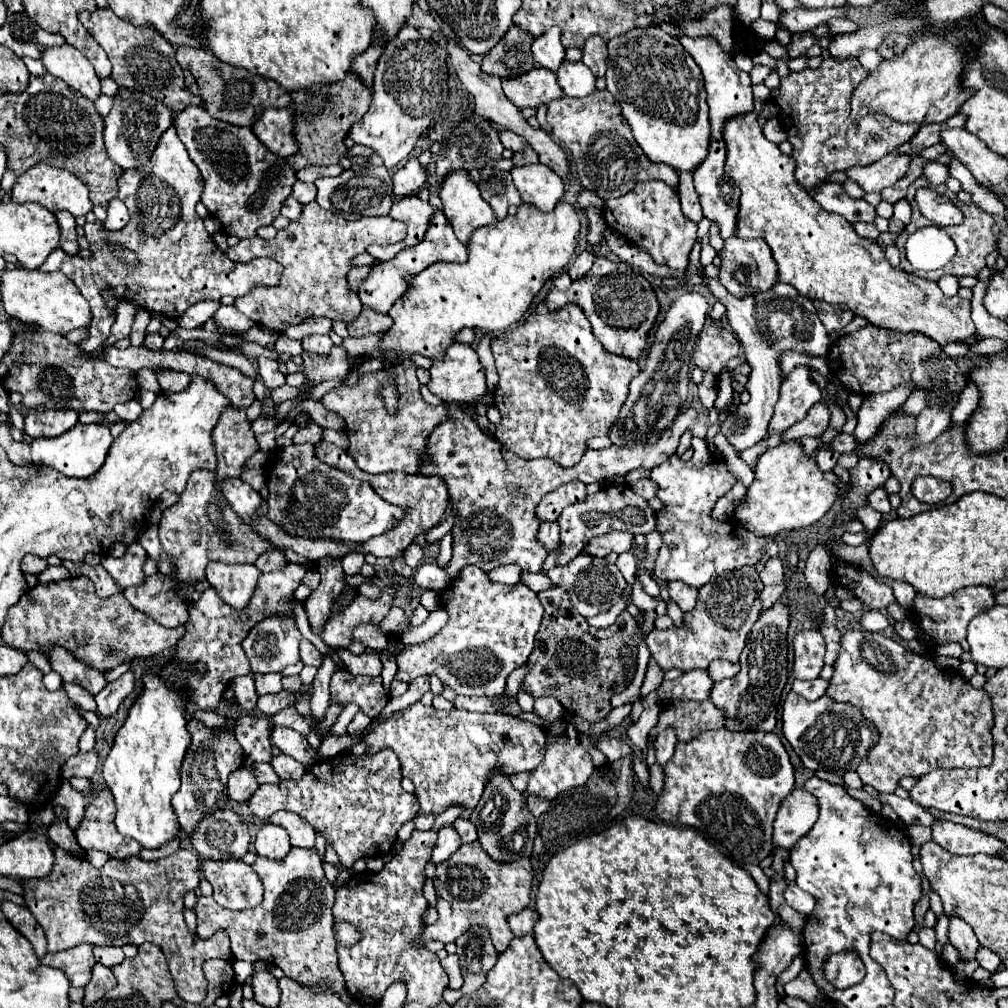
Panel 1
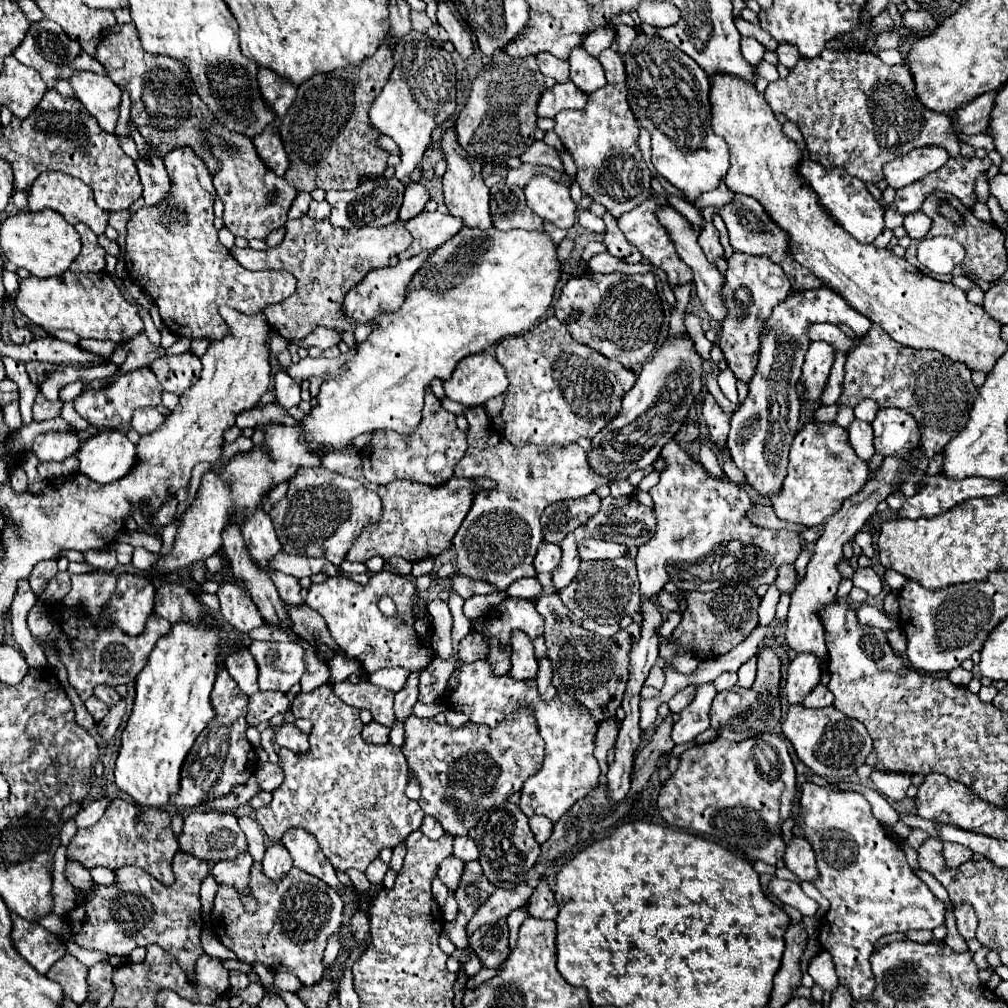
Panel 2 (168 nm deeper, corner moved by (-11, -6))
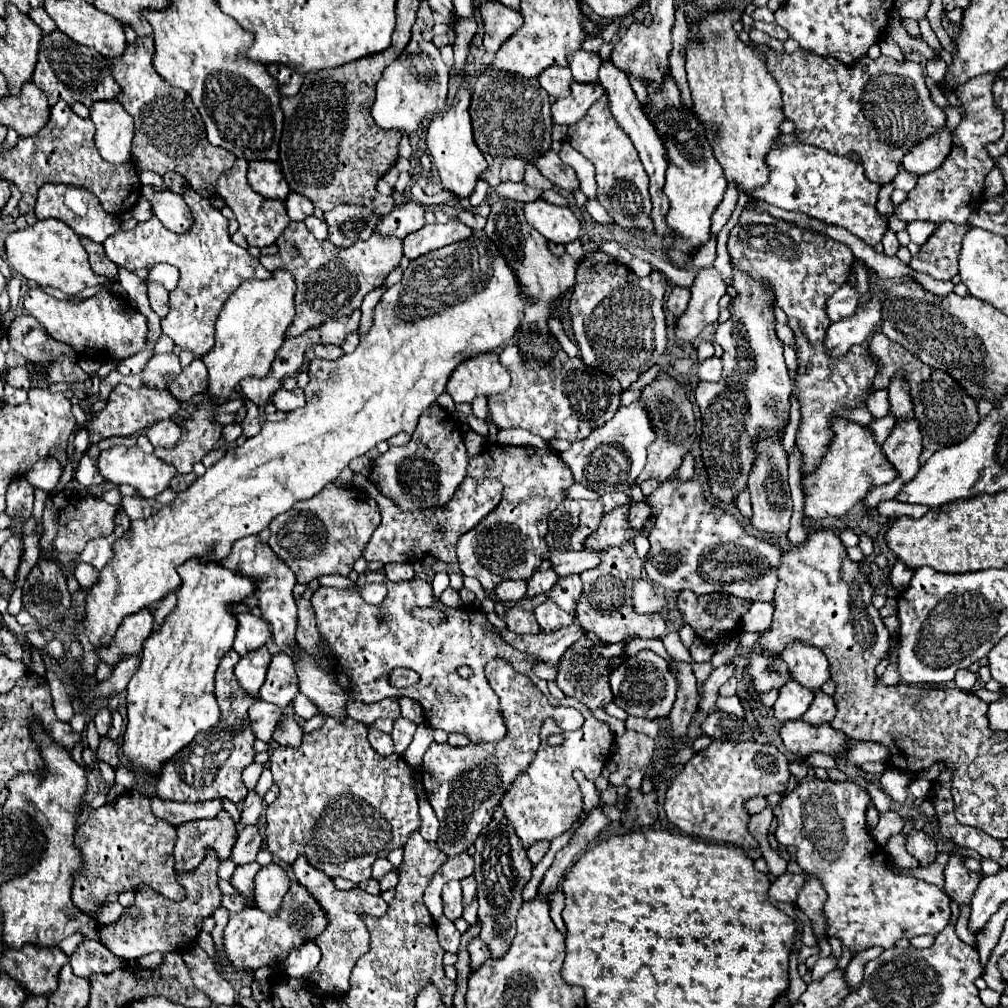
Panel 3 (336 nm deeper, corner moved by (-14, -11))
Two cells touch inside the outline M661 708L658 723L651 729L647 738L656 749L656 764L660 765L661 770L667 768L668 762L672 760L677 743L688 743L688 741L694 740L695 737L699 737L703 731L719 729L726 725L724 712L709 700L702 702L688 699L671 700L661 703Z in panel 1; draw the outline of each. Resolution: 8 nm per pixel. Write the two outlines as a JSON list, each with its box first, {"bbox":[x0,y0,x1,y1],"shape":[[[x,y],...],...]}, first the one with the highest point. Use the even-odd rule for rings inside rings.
[{"bbox":[647,700,726,743],"shape":[[[671,700],[661,703],[661,708],[658,723],[647,738],[650,743],[655,743],[660,733],[671,728],[679,742],[688,743],[699,737],[703,731],[726,725],[724,712],[709,700]]]},{"bbox":[653,728,679,770],"shape":[[[672,728],[663,731],[663,733],[659,734],[659,737],[656,737],[656,742],[653,745],[654,749],[656,749],[656,764],[660,765],[661,770],[667,768],[668,762],[672,760],[677,743],[679,741],[673,733]]]}]

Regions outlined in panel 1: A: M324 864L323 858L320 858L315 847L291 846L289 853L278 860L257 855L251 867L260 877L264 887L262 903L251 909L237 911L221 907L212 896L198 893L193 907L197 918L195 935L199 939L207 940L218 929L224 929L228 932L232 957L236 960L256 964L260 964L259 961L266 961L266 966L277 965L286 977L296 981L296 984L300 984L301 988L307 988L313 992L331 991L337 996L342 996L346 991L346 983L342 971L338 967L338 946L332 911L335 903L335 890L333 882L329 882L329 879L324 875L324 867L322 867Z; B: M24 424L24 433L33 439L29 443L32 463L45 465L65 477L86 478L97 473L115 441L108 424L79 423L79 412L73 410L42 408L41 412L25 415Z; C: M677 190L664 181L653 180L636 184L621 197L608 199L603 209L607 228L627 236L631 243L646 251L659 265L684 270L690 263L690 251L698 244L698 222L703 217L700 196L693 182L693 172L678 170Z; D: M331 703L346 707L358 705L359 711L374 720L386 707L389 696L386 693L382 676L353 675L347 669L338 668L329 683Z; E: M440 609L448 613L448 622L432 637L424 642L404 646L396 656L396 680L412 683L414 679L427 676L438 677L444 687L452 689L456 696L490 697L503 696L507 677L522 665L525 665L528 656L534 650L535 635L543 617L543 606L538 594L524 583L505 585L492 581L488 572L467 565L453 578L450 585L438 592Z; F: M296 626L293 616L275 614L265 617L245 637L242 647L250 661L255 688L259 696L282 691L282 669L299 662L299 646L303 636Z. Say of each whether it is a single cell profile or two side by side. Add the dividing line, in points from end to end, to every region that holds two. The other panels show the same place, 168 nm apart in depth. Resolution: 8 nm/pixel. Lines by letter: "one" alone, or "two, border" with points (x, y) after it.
A: one
B: two, border (78, 422), (58, 435), (40, 436), (33, 439)
C: two, border (677, 190), (681, 210), (696, 224)
D: one
E: one
F: two, border (280, 672), (266, 672), (253, 673)

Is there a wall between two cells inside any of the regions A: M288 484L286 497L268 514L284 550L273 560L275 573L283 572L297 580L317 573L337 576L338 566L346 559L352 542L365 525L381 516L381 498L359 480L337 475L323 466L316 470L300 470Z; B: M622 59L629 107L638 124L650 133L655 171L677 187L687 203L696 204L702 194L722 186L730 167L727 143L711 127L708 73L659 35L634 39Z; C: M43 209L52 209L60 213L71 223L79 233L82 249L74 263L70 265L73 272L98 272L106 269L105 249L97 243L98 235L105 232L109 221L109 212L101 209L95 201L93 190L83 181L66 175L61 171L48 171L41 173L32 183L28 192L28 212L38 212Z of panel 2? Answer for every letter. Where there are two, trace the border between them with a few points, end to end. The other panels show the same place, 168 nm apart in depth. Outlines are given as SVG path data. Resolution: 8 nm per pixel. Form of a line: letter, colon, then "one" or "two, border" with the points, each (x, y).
A: two, border (284, 552), (324, 557), (337, 566)
B: one
C: two, border (73, 225), (83, 222), (97, 235)

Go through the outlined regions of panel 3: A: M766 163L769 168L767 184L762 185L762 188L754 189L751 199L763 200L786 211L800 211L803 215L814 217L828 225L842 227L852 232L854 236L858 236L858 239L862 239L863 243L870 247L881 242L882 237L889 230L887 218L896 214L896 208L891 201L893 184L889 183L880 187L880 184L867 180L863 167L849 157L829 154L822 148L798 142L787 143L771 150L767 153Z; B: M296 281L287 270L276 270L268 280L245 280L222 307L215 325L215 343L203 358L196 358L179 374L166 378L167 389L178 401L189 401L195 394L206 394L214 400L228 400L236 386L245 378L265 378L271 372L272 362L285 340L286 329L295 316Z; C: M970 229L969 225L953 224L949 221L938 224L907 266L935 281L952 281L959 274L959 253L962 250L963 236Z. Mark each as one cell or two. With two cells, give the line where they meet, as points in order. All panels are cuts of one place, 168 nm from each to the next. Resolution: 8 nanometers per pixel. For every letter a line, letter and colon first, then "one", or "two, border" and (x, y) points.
A: two, border (881, 187), (877, 194), (876, 209), (886, 219)
B: two, border (201, 358), (206, 367), (207, 374), (206, 389), (202, 392)
C: one

